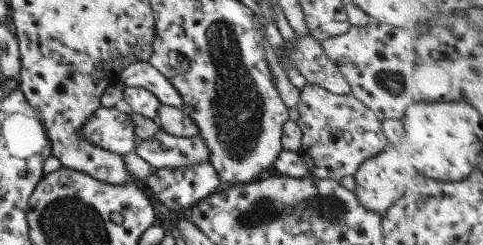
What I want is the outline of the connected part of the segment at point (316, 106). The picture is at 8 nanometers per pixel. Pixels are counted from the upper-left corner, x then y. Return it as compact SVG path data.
M305 84L299 90L296 107L299 117L295 122L302 133L299 153L304 157L311 176L339 181L343 177L353 176L363 160L387 149L380 120L350 93L337 95L318 85Z

